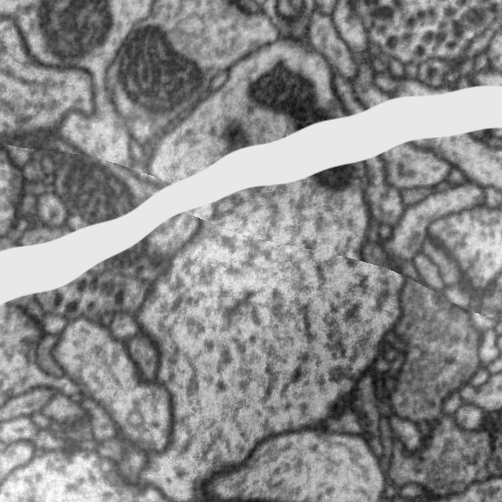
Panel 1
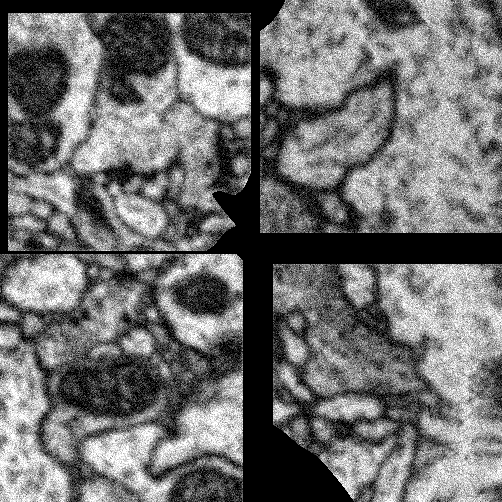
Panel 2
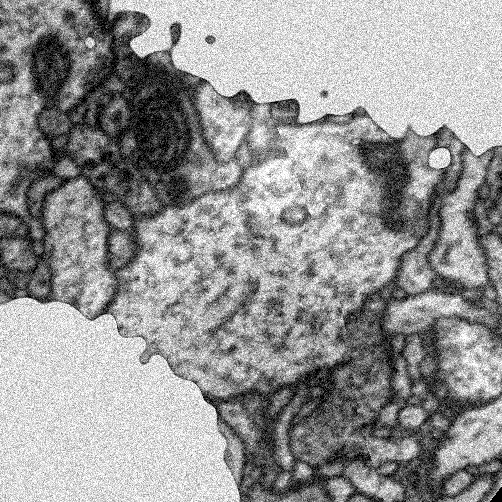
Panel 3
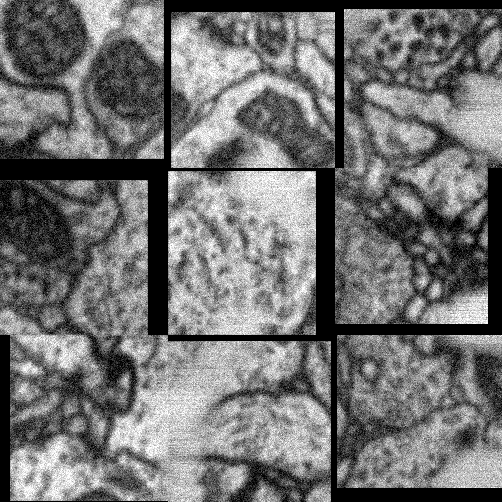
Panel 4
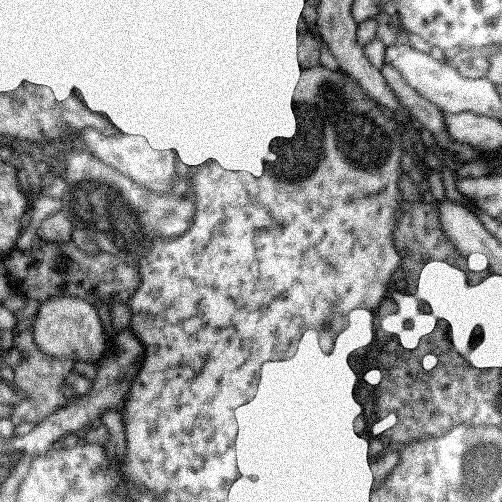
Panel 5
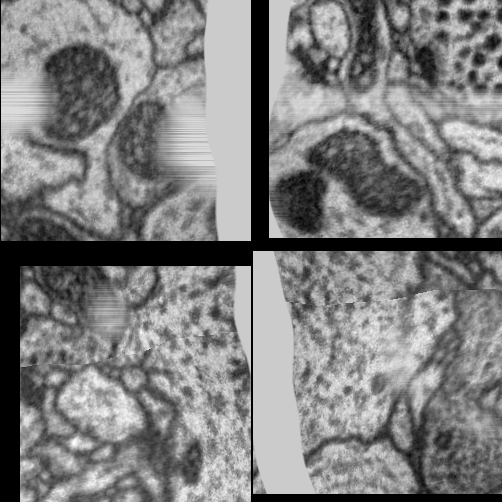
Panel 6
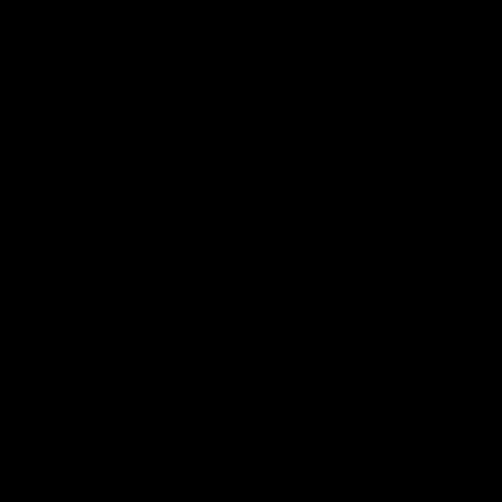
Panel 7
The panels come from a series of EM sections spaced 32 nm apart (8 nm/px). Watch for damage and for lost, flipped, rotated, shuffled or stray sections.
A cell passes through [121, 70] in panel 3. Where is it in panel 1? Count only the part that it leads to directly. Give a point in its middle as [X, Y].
[32, 172]

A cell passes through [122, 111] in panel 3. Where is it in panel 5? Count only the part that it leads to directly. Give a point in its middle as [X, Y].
[57, 229]

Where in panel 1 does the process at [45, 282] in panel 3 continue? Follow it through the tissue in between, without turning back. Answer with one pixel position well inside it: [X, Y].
[103, 425]

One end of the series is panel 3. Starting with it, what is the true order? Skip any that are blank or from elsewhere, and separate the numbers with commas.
3, 1, 4, 6, 2, 5

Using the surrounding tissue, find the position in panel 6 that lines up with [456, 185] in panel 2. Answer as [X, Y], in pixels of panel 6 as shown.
[323, 341]

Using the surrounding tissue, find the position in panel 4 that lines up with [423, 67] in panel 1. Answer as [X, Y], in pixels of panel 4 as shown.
[414, 75]

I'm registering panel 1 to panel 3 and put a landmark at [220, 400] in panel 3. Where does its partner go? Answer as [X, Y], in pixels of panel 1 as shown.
[318, 418]

